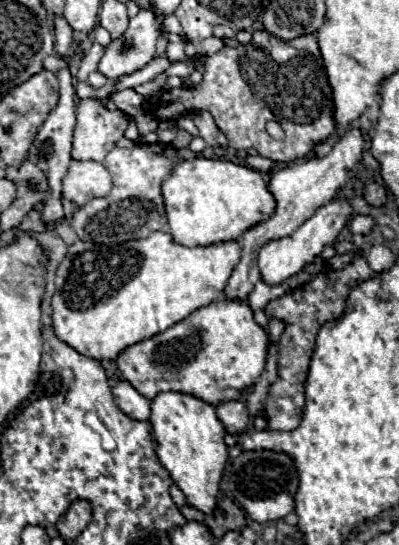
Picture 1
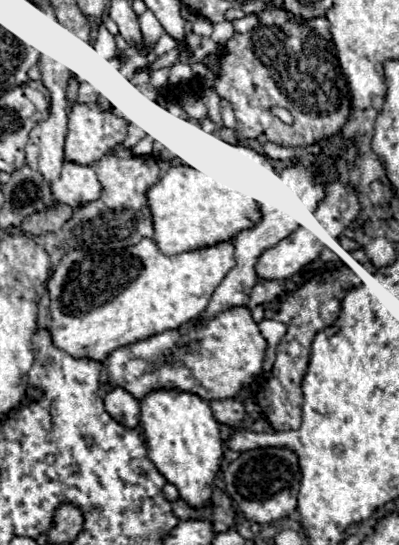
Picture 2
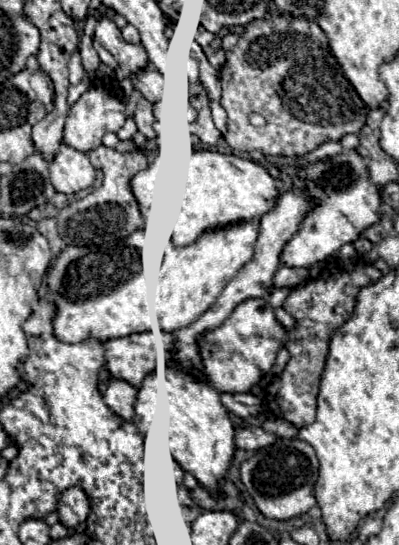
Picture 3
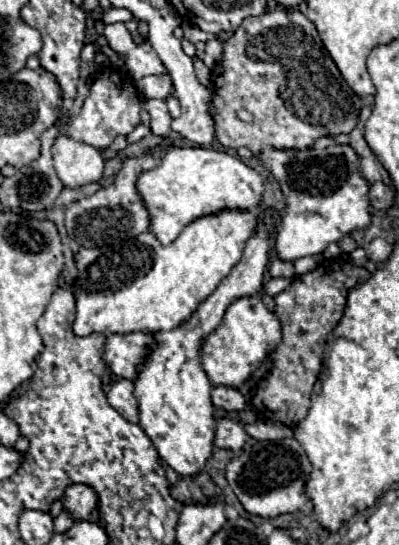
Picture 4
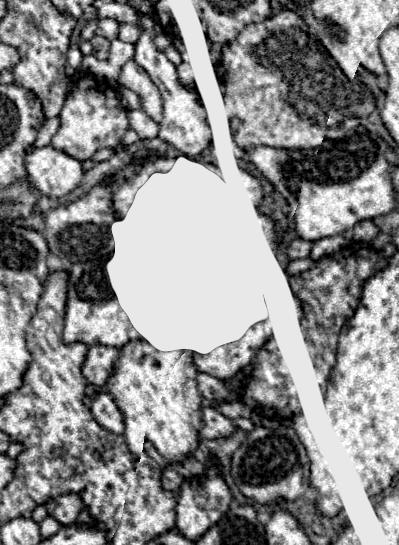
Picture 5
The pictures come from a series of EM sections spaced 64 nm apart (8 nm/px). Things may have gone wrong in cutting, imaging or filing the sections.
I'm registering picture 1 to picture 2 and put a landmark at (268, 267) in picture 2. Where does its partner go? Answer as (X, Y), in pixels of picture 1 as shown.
(275, 260)

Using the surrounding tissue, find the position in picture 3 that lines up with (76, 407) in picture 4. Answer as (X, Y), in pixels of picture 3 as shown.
(68, 407)

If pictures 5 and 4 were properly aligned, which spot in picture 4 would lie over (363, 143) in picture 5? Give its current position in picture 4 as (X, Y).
(345, 158)

